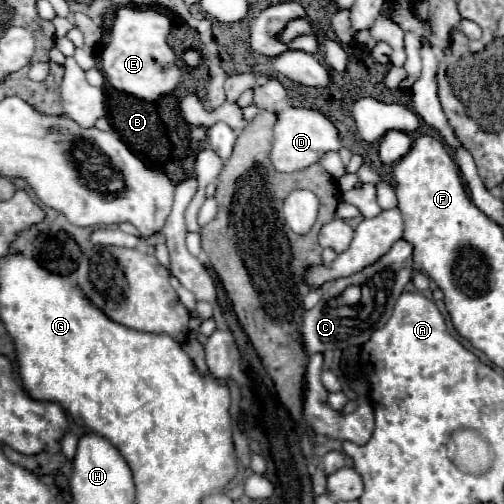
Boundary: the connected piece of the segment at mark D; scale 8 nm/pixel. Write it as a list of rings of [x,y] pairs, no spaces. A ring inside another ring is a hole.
[[[286,107],[278,111],[278,121],[274,125],[274,147],[272,147],[272,163],[278,171],[302,171],[312,163],[320,161],[328,151],[340,151],[340,133],[334,123],[314,109],[296,109]]]

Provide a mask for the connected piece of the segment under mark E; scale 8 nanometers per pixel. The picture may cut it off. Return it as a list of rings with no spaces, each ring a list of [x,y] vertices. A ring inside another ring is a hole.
[[[120,7],[112,25],[112,39],[102,53],[100,71],[118,91],[130,93],[134,97],[156,101],[158,97],[172,93],[182,77],[176,53],[170,49],[166,37],[170,31],[168,15],[156,9]]]

